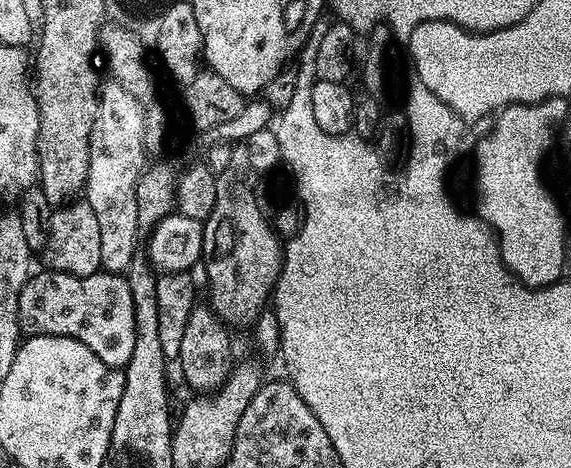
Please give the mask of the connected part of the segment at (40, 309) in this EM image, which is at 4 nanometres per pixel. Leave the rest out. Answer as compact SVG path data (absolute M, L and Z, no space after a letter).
M104 270L92 276L46 271L32 275L19 295L20 329L27 336L68 336L89 346L110 368L126 369L135 345L133 294L126 275Z

